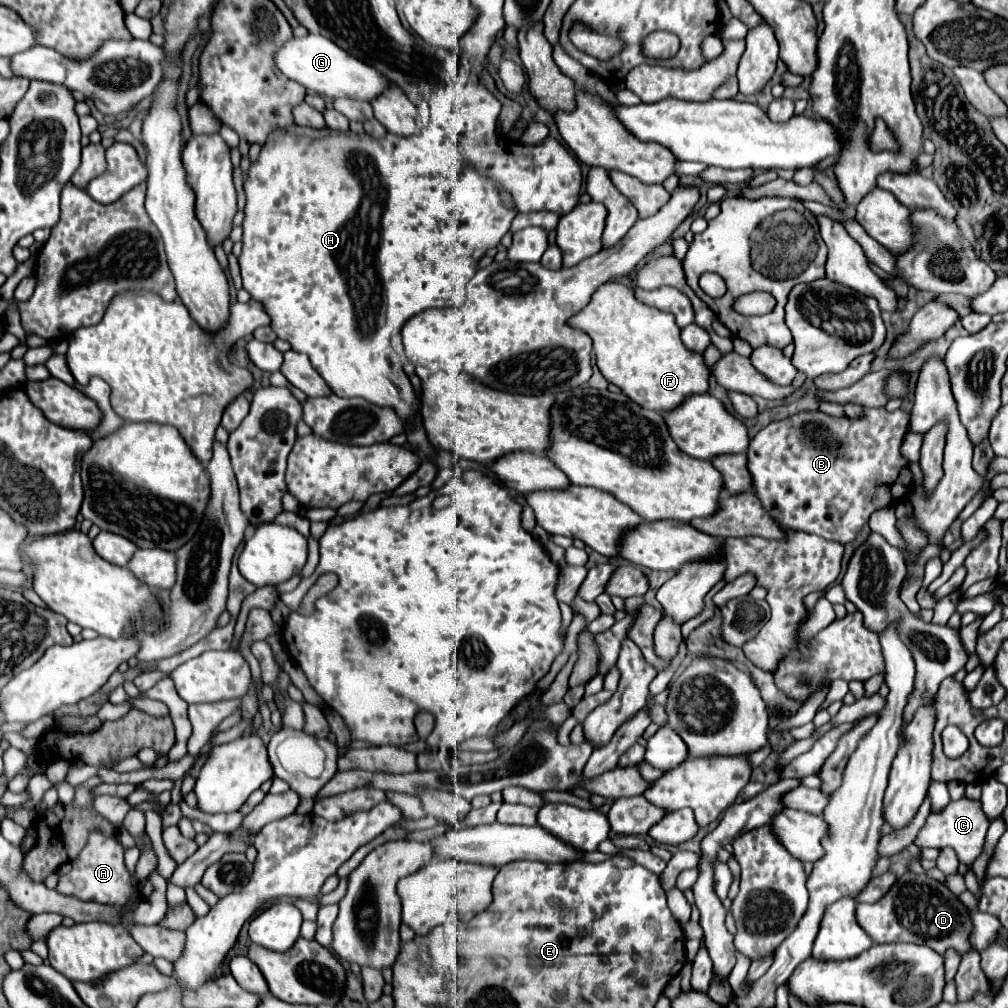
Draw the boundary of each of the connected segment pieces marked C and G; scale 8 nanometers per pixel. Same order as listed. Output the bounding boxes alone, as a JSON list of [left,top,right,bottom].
[[914,796,990,864],[274,34,388,100]]

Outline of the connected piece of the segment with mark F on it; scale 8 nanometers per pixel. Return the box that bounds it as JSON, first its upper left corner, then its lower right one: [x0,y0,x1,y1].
[570,284,710,412]

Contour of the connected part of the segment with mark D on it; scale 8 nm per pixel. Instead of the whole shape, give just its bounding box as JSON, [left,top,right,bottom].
[856,872,974,956]

